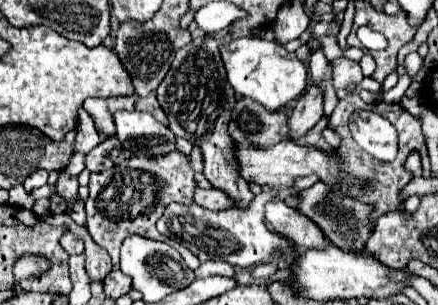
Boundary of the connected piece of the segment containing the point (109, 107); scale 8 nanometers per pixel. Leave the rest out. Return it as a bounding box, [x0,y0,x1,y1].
[83,96,139,136]

